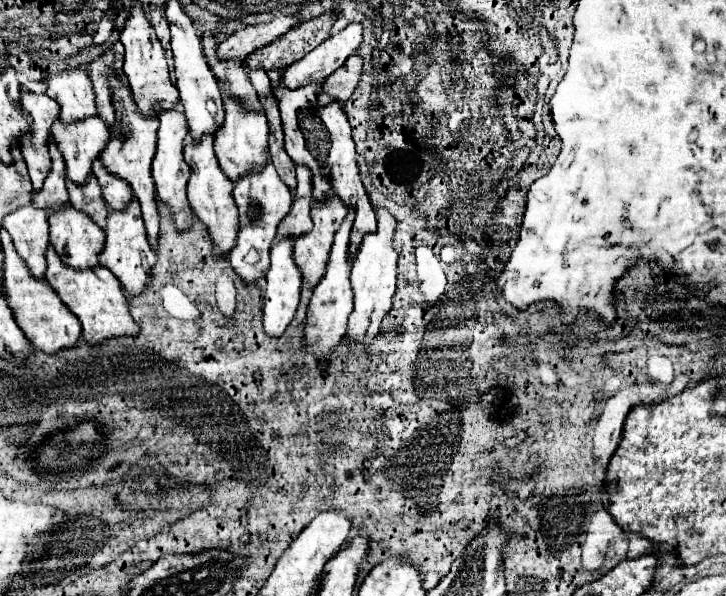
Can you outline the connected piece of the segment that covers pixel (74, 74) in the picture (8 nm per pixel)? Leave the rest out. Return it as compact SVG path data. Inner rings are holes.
M83 68L47 74L47 96L61 106L61 120L81 120L95 112L93 84Z

